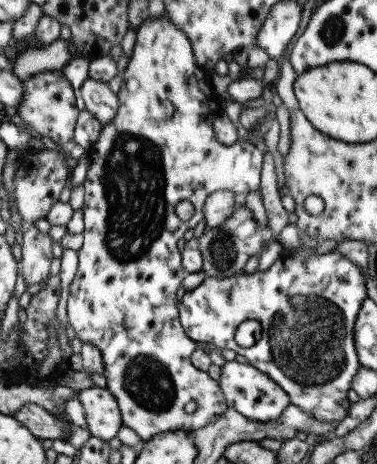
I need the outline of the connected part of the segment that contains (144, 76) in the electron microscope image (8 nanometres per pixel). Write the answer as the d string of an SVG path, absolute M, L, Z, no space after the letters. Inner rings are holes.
M169 16L161 18L149 18L137 28L136 40L132 47L131 55L128 57L125 71L122 75L122 83L119 92L116 94L118 100L118 110L115 117L106 124L102 125L100 135L94 141L87 154L90 158L90 164L87 168L82 186L84 189L82 211L84 229L81 233L83 237L82 245L77 249L78 264L75 275L69 284L68 298L66 300L67 322L73 328L75 337L78 337L82 343L89 342L99 351L101 356L102 376L106 379L105 387L110 391L113 399L117 402L117 407L122 419L122 425L129 427L135 435L139 437L141 443L151 439L155 435L169 433L169 431L193 432L200 427L206 426L215 419L215 416L223 413L227 409L222 391L218 382L211 379L204 371L199 371L191 365L190 355L196 350L196 342L191 341L185 335L182 325L178 320L177 287L182 279L188 274L182 269L180 262L181 256L177 250L178 239L183 238L187 230L193 230L196 223L202 219L202 207L204 199L214 191L229 190L239 197L255 191L260 184L260 167L262 164L262 153L249 143L248 140L235 141L231 145L219 143L214 136L212 128L213 120L223 112L223 106L219 105L221 95L211 90L209 86L209 72L195 63L191 46L187 36L179 31L179 28L171 24ZM178 201L189 201L194 207L192 216L182 222L175 216L173 208Z

